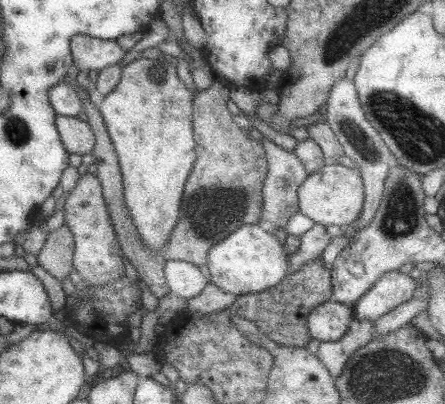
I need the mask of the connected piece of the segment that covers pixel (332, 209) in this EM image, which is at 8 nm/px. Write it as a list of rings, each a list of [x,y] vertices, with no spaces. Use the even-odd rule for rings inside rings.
[[[327,163],[325,166],[308,174],[297,191],[299,211],[312,218],[315,223],[328,225],[350,225],[358,219],[365,202],[365,185],[358,168],[351,168],[340,163]]]

